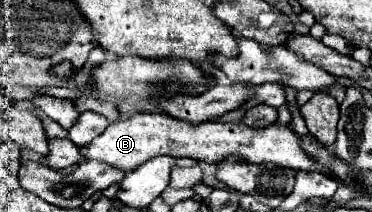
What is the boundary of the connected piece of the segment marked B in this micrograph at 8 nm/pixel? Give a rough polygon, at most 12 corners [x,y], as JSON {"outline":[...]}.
{"outline":[[112,122],[84,158],[132,172],[154,156],[320,170],[290,126]]}

